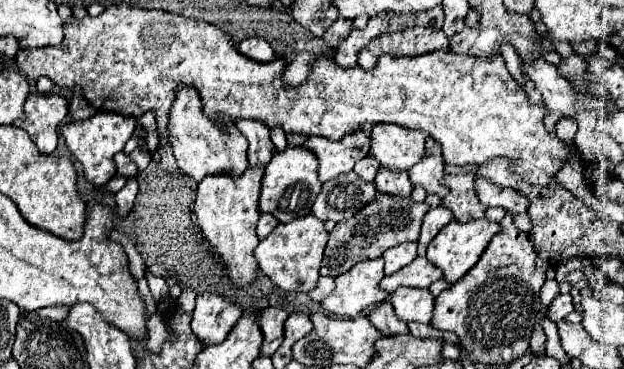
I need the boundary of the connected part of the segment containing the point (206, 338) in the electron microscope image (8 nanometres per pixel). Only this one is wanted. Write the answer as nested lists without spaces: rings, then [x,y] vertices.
[[[204,293],[196,297],[196,309],[192,313],[192,333],[204,347],[222,343],[236,321],[242,317],[242,309],[220,295]]]

